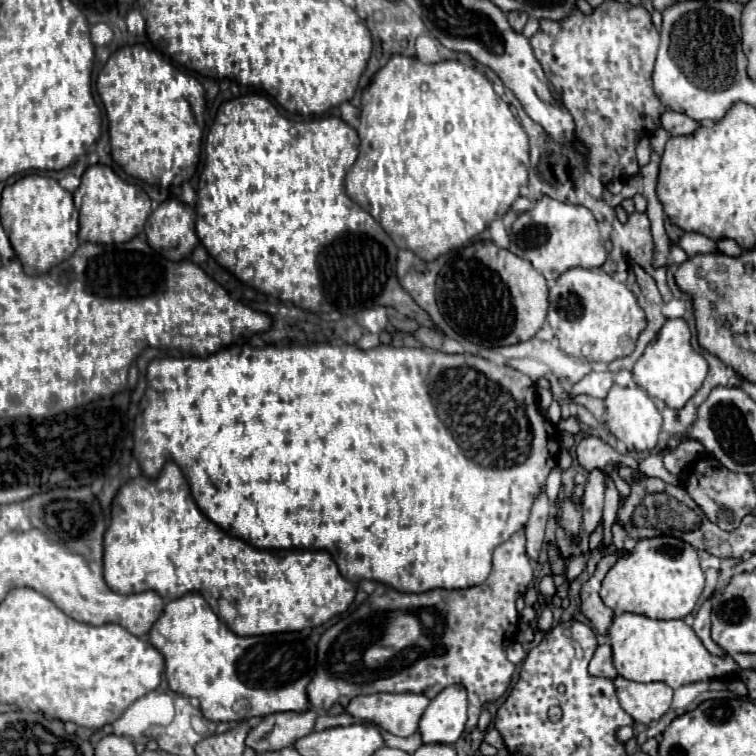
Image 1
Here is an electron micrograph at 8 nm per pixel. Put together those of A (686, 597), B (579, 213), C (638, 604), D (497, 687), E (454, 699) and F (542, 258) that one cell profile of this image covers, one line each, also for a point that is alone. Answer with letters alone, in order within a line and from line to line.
A C
B F
D
E

